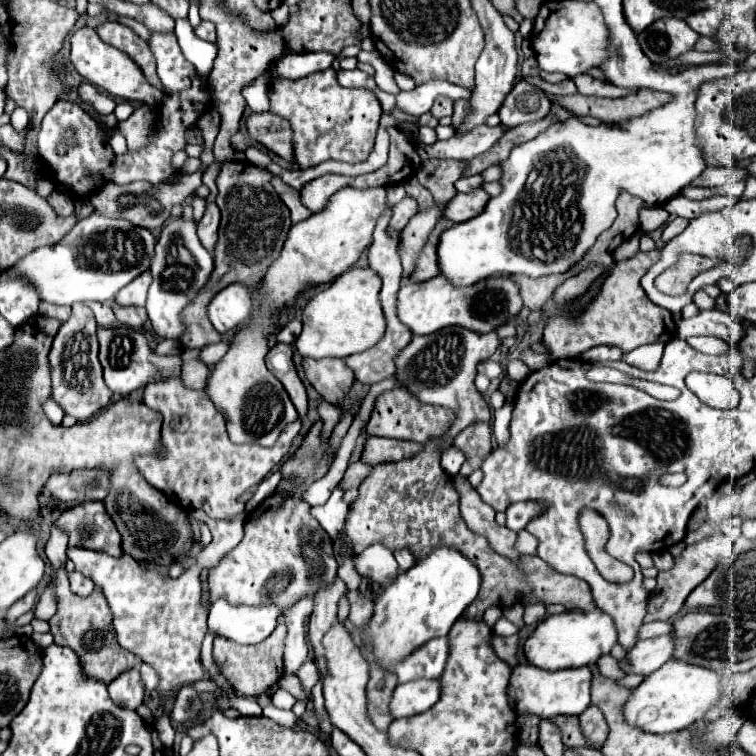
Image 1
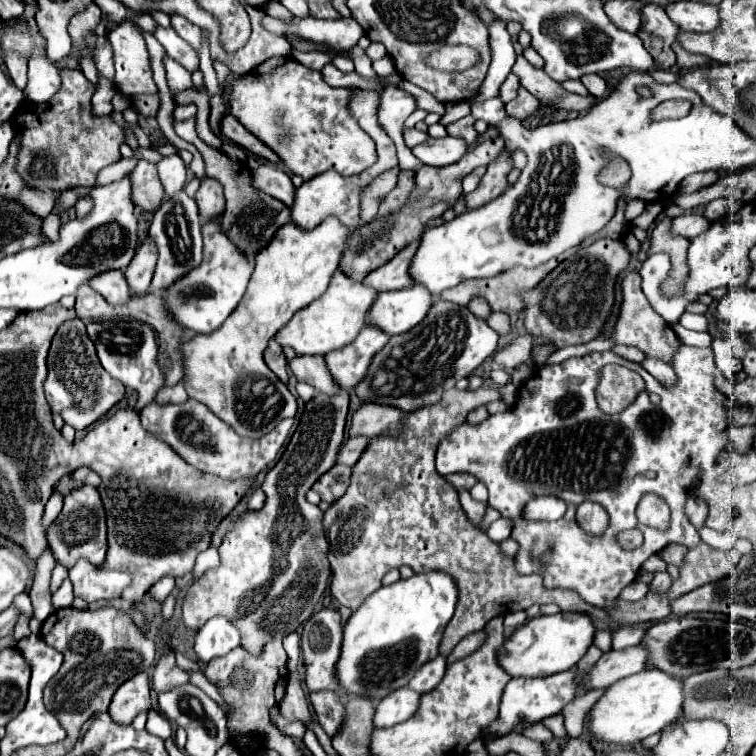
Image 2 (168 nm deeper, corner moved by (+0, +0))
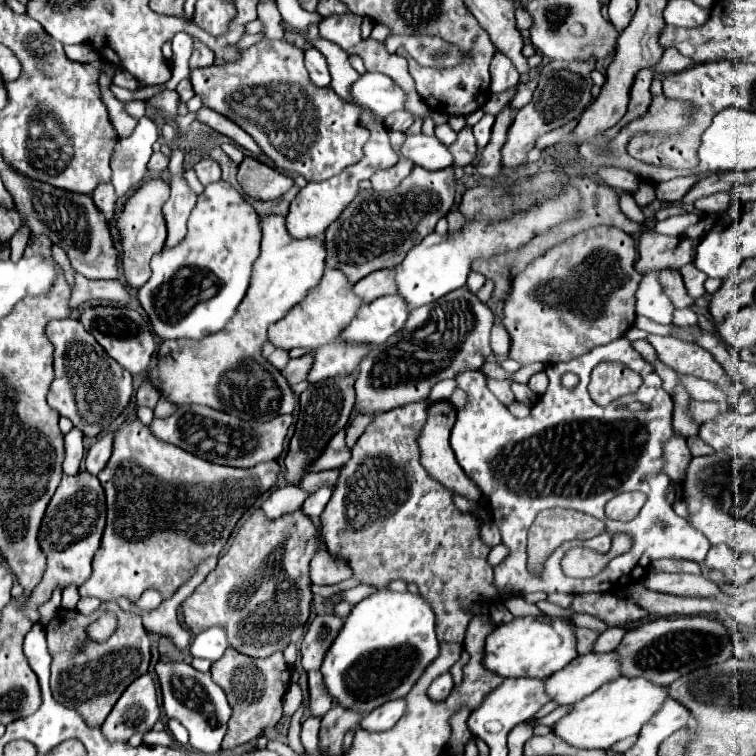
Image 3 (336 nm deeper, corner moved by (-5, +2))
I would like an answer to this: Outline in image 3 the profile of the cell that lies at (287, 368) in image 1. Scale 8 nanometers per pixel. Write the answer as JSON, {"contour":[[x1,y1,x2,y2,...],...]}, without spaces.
{"contour":[[266,342,266,344,262,346,262,356,264,356,272,366,276,366,278,370,282,370,282,366,286,366,286,362,290,360,286,350,276,348,276,346,272,346,270,342]]}

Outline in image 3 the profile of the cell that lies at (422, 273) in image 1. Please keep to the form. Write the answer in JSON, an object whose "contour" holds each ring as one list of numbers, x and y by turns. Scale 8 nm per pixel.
{"contour":[[376,270,352,286,352,292,362,302,372,302,380,296,394,294,394,270]]}

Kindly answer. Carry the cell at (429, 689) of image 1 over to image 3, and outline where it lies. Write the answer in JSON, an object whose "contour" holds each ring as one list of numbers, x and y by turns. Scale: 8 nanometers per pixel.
{"contour":[[402,698,400,700,394,700,394,702,386,702,386,704,378,706,378,710,372,710,368,716,364,716,360,720,360,728,366,728,370,732,388,730,404,714,404,708,406,708,406,702]]}

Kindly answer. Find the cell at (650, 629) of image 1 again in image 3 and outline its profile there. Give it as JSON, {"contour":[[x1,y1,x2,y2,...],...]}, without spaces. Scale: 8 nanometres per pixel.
{"contour":[[608,628,598,636,598,640,592,646,592,652,614,652,624,634,626,634,624,628]]}

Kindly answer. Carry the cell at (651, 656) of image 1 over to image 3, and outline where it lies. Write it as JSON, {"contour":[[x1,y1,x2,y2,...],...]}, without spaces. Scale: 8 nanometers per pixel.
{"contour":[[584,654,574,658,566,668,550,674,544,680,544,690,558,706,574,704,576,700,592,694,604,682,620,676,618,654]]}

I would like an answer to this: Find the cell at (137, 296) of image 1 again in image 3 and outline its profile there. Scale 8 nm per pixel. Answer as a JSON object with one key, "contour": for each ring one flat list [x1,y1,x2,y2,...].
{"contour":[[150,178,144,180,142,186,138,186,126,200,122,212,116,218,116,228,120,232,122,242,122,270,124,278,132,288,140,288,150,278,150,258,156,250,164,248,166,242,166,220,162,214,162,206,166,204,170,196,170,184,162,178]]}

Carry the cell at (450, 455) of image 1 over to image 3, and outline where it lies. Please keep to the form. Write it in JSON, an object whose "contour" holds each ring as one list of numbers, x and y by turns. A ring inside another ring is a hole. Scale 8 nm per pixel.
{"contour":[[622,336,566,364,548,366,546,374,550,378,548,390,538,398,530,416,524,420,512,416,510,410,486,388,486,378,482,372,462,372,454,378,456,388,466,394,466,404,458,412,450,444,464,474,480,488,482,496,490,504,488,512,492,522,500,528,502,544,510,550,510,554,498,566,494,566,494,586,498,586,506,598,526,596,530,592,610,592,614,588,626,588,638,582,646,574,648,566,658,558,682,558,694,560,698,564,704,562,710,542,706,542,702,534,698,534,684,518,680,518,664,498,670,478,662,470,662,444,672,434,674,404,670,394,664,392,662,380,654,366,632,348,628,338],[600,362,616,362,634,370,642,376,640,388,634,394,616,398,608,406,598,406,588,394,588,382,590,372],[568,372,578,376,574,390,562,386,562,376],[630,402,642,402,648,408,638,412,618,408,620,404],[632,490,644,492,648,496,640,514,630,522,606,518,606,502,620,492],[556,506,574,508,596,516,606,524,606,532,590,540,568,540,560,544,546,558,542,572,532,574,526,560,528,528,540,510],[618,532,632,538,632,548,626,554,610,560,602,574,588,580,564,576,560,560,566,550,574,546,586,546,598,552,608,552,610,538]]}

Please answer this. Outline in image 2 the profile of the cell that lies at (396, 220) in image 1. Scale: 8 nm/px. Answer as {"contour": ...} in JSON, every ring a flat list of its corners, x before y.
{"contour":[[401,172,395,190,391,190,387,194,385,202,379,206,379,216,387,216,387,214,393,214,393,212,399,212,405,206,405,202,409,200,413,188,415,188,415,172]]}

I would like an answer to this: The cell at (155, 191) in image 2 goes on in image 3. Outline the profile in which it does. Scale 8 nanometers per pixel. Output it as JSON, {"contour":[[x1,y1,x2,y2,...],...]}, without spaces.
{"contour":[[154,152,152,158,150,158,150,162,148,162,148,170,150,170,150,174,158,174,158,172,162,172,162,170,168,166,168,162,170,162,170,158,168,158,166,154,162,154,162,152]]}

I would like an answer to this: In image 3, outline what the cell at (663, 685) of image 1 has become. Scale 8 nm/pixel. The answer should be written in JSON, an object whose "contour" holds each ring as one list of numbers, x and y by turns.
{"contour":[[620,676,616,680,602,684,590,696,574,702,570,706,570,712,552,726,552,734,556,734,560,740,576,748,608,750,614,742,628,738,628,736,636,736,638,730,642,728,642,722,654,716,654,710,658,710,662,698,666,696,668,696,666,688,654,686,646,678]]}

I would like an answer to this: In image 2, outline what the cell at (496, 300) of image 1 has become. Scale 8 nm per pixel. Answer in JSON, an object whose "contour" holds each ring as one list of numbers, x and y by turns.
{"contour":[[421,284,383,292,377,296,373,308,369,310,367,322,377,324,389,334,403,334,425,320,435,302,437,298]]}

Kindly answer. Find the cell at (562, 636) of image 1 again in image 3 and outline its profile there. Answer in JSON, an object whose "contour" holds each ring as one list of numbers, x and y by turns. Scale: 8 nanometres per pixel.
{"contour":[[524,616,524,618,514,618,508,624,500,624,490,632,484,644,482,666,486,666,486,670,502,678,528,676,542,680,562,670,576,656,578,656,576,638,570,620,550,618,550,616]]}

